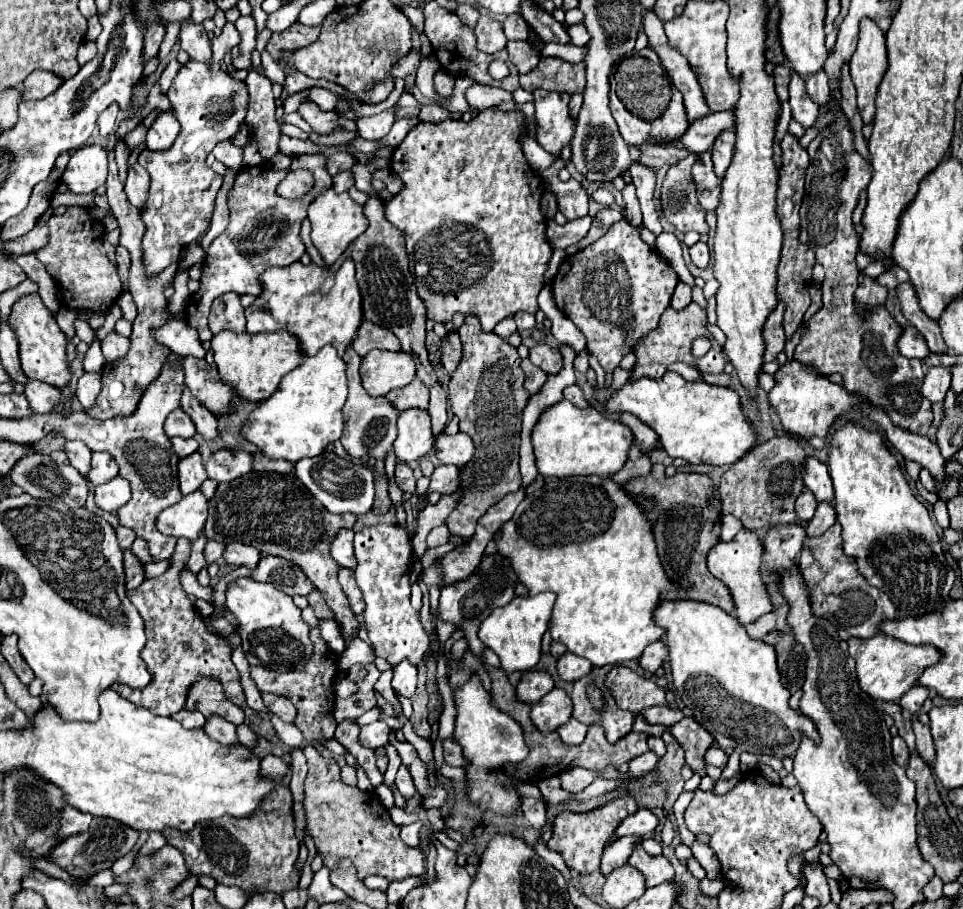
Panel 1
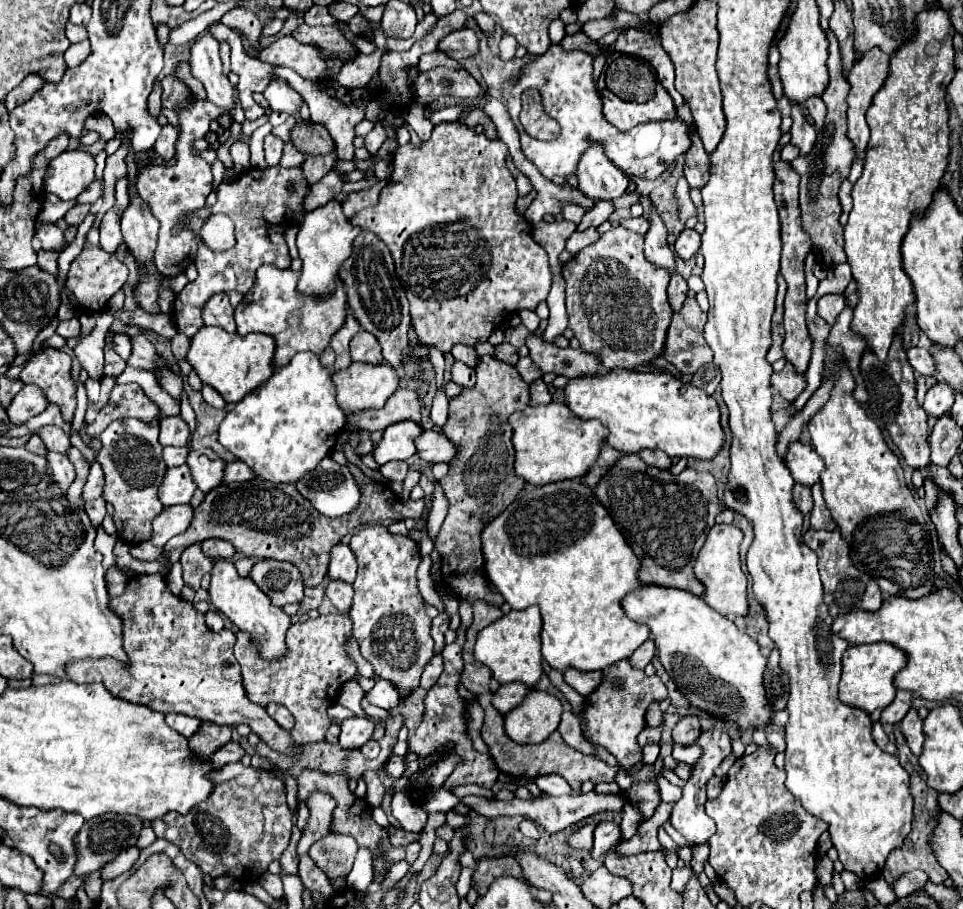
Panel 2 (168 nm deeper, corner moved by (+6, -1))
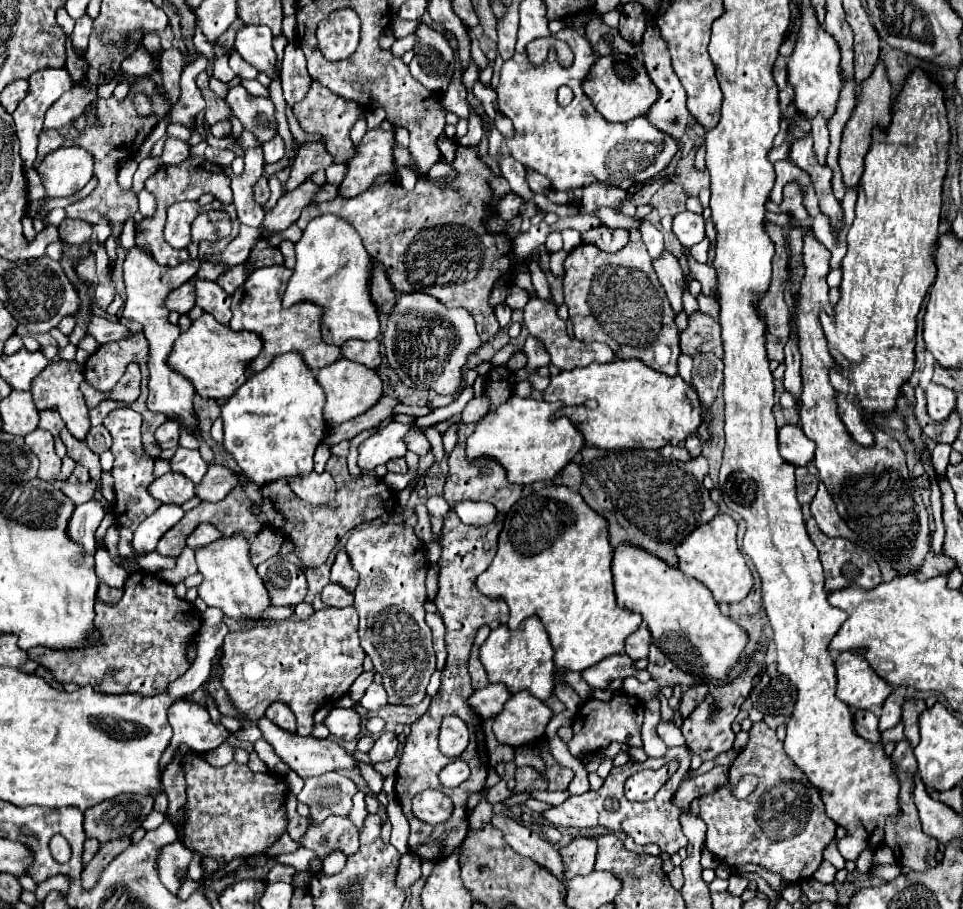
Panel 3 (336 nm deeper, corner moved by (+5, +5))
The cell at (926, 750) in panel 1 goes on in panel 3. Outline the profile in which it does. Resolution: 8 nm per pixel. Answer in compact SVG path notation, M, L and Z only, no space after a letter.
M916 699L916 701L906 701L902 705L902 723L904 723L904 735L906 739L910 741L912 747L918 745L920 741L920 733L918 733L918 717L920 713L926 709L924 701L922 699Z

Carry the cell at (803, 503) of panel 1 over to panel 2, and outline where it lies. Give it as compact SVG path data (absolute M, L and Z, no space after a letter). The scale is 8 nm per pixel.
M795 485L793 489L793 497L795 497L795 505L799 507L799 511L803 515L809 515L811 507L813 507L813 497L811 497L811 489L805 487L805 485Z

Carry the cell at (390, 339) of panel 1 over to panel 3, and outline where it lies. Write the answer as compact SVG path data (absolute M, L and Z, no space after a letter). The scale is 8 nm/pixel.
M354 339L350 343L346 343L342 347L342 355L350 361L362 363L370 369L376 369L382 363L382 355L380 355L380 343L378 341L360 341Z

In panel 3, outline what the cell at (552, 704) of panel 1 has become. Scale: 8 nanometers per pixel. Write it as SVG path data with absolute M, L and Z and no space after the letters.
M518 691L506 701L502 713L494 717L492 729L494 729L494 735L500 743L506 743L506 745L512 745L512 747L522 747L522 745L542 737L544 731L546 731L546 725L550 723L552 717L554 717L554 713L544 701L536 699L530 691Z

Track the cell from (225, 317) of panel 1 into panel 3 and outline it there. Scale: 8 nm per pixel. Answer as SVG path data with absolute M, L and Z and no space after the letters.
M198 281L196 287L196 305L202 307L206 313L210 313L218 323L228 325L230 323L230 295L212 281Z

